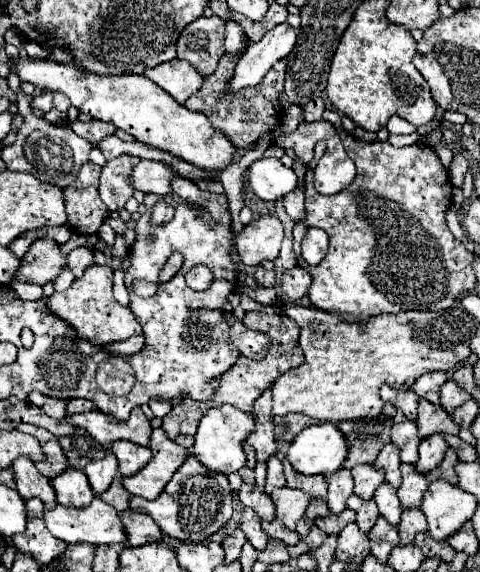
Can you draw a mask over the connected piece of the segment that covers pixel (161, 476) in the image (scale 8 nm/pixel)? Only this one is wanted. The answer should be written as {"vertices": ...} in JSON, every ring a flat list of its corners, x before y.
{"vertices":[[161,428,153,430,149,446,153,452,151,462,135,476,123,476,121,482,125,484,129,494,141,496,145,500,155,500,163,492,171,476,177,472,177,468,185,462,189,450,169,440]]}

